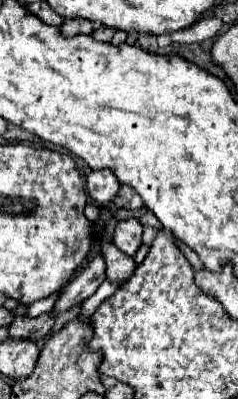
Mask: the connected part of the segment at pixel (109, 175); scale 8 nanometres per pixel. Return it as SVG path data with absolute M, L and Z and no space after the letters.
M99 169L99 171L91 171L87 175L87 193L99 203L99 205L107 205L113 201L113 197L119 191L119 181L115 179L113 171L107 169Z

